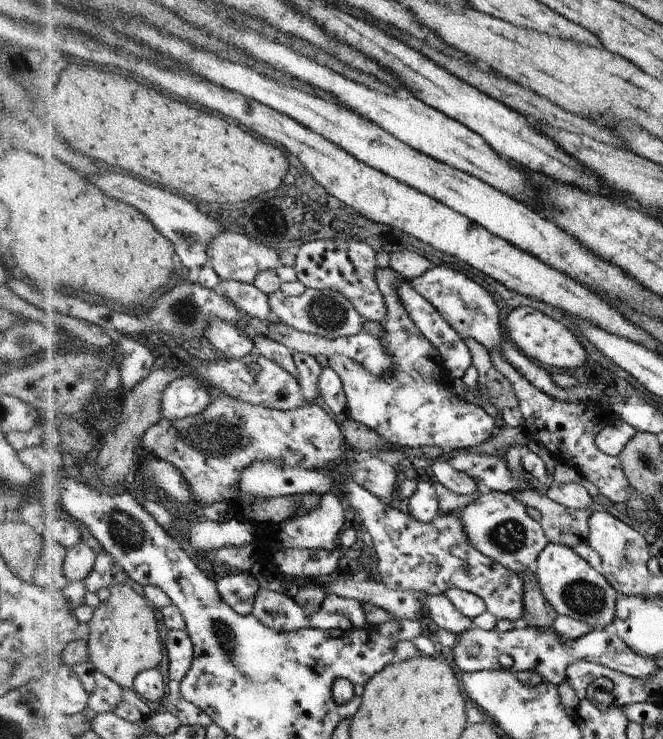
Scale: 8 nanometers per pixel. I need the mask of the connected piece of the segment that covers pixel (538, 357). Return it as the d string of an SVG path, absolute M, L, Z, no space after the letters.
M518 306L506 316L504 326L512 342L518 346L518 350L542 367L551 366L553 370L565 371L584 364L586 352L578 338L564 326L564 322L556 322L552 317L542 314L540 310L534 310L530 306Z

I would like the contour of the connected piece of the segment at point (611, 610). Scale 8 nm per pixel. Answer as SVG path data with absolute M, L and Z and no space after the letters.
M548 543L536 560L534 570L544 598L552 604L558 615L572 616L574 620L594 626L594 629L612 626L617 612L617 589L573 549L558 543Z

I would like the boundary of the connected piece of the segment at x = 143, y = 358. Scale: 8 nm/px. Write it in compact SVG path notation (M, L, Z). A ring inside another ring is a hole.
M116 333L117 346L123 356L123 370L126 372L122 388L132 392L154 371L155 352L136 337Z

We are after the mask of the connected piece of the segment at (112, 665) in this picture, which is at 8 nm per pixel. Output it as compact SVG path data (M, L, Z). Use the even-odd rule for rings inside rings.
M122 578L112 586L110 600L85 614L91 661L126 690L135 688L141 672L159 667L164 660L164 642L154 607Z

